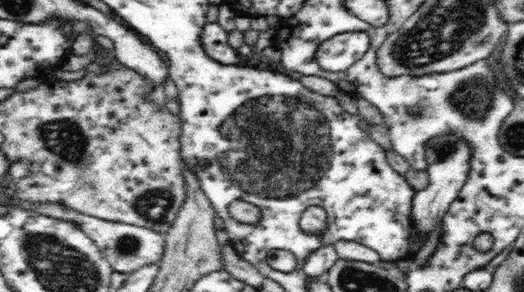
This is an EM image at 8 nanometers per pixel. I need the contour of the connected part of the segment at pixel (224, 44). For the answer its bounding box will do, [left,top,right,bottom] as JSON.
[199,22,244,66]

